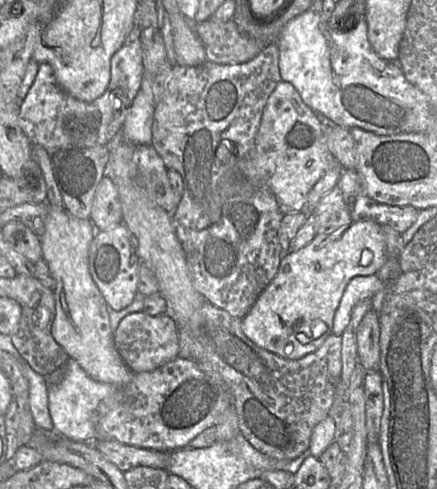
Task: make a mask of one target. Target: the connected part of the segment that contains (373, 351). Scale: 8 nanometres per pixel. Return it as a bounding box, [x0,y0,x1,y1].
[355,310,380,371]

